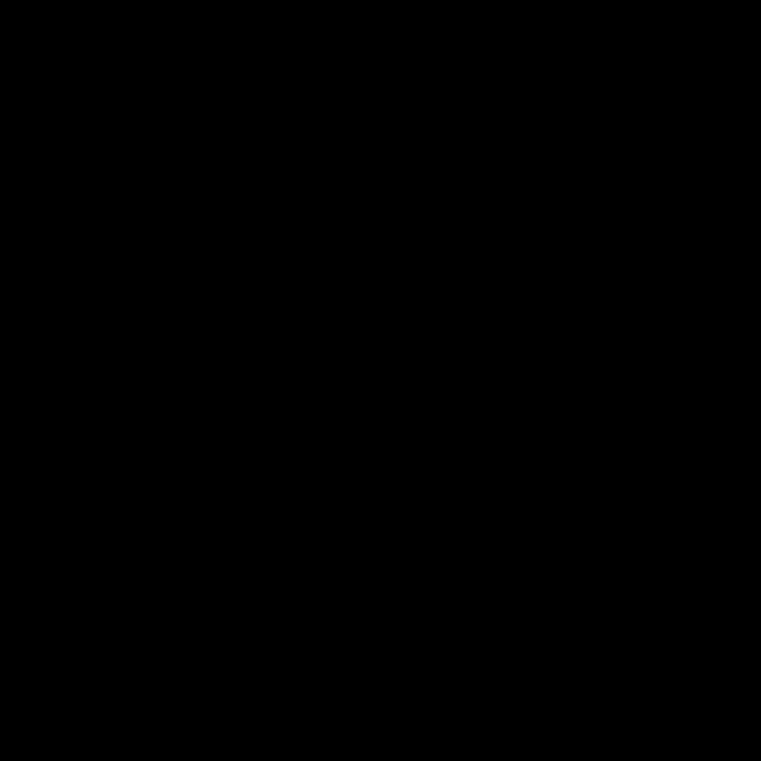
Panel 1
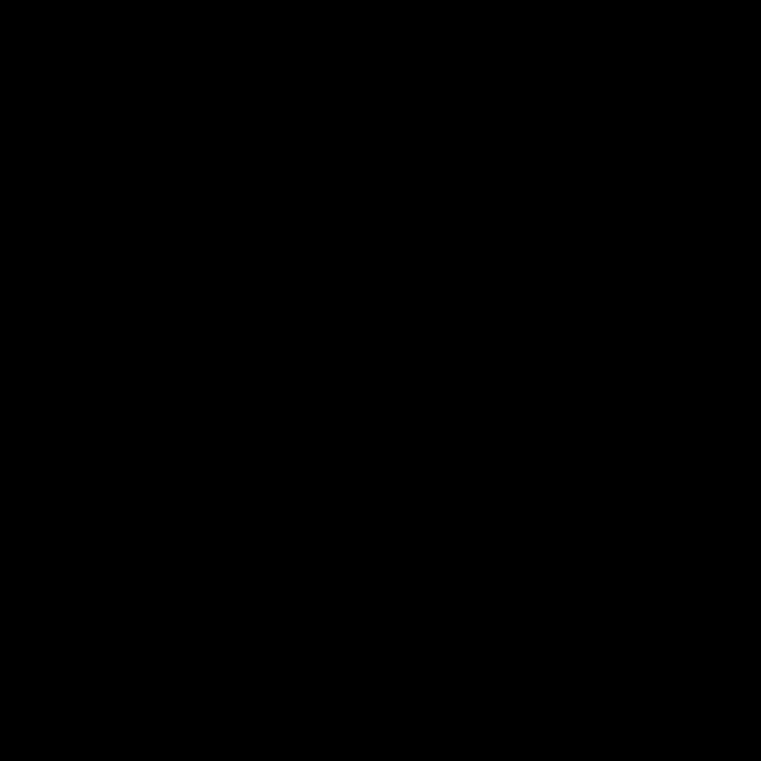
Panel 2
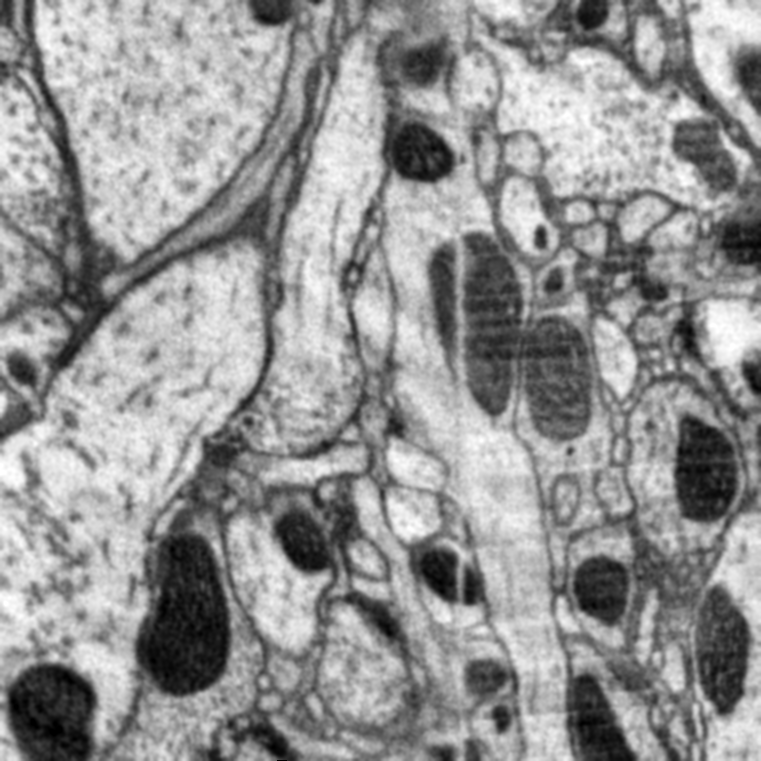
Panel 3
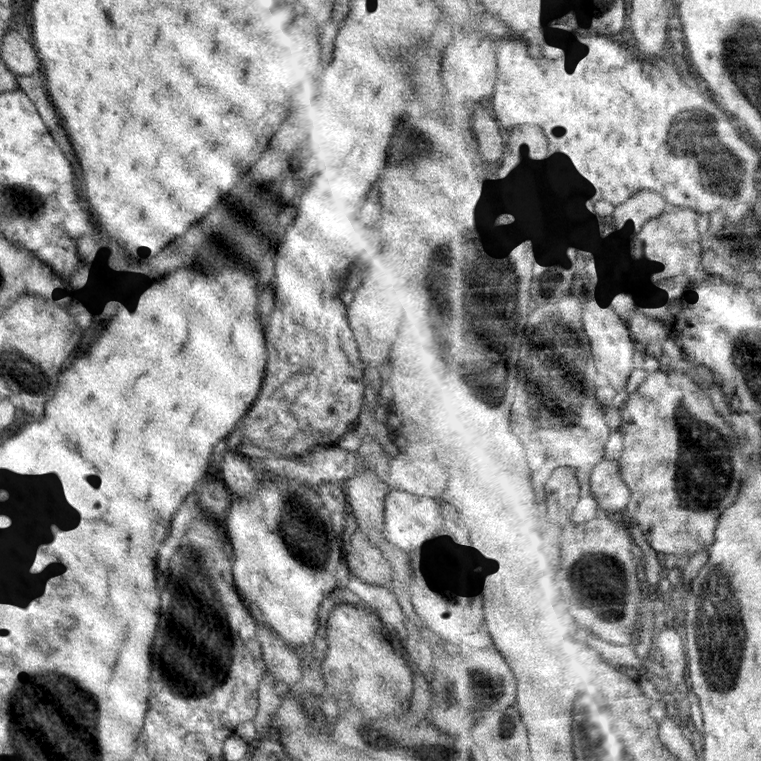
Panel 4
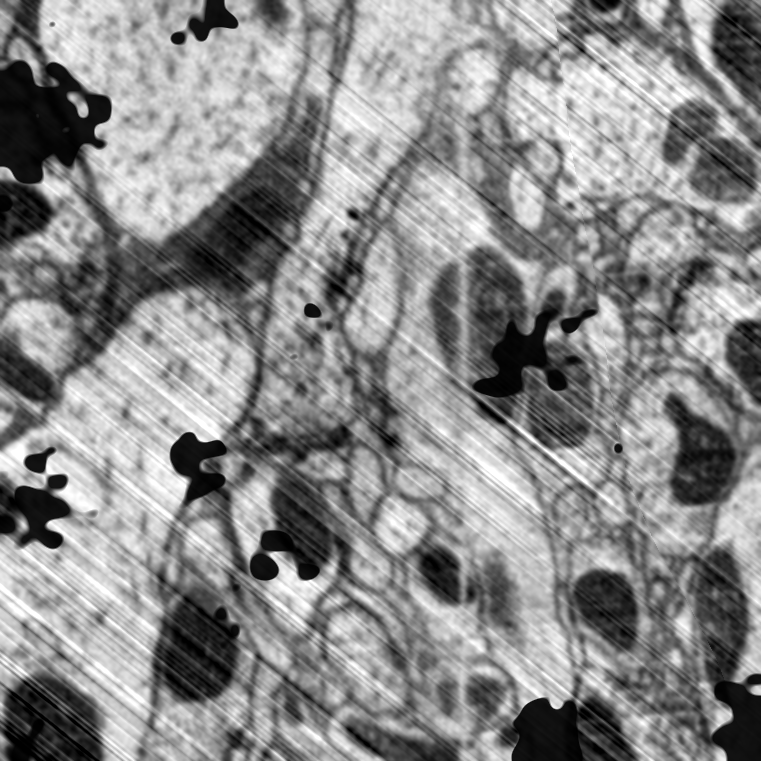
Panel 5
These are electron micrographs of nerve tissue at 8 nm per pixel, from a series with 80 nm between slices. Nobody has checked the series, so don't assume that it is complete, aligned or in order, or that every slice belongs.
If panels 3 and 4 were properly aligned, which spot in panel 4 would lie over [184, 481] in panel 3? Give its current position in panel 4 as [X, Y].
[187, 488]

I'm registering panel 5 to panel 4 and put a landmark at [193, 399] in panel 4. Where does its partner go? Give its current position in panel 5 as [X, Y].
[193, 404]

